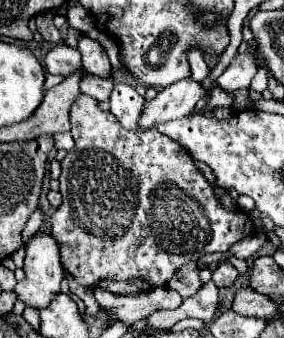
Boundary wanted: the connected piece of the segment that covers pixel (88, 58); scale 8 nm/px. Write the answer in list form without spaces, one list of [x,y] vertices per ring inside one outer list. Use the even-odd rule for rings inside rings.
[[[79,35],[79,43],[77,49],[81,53],[81,61],[83,61],[83,69],[91,75],[97,77],[111,77],[111,63],[107,53],[103,51],[99,41],[89,39],[87,35]]]

